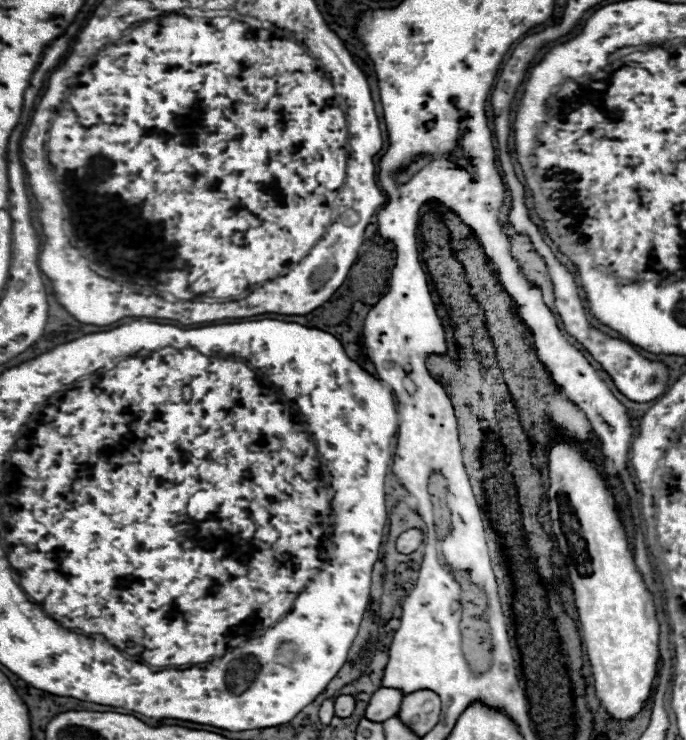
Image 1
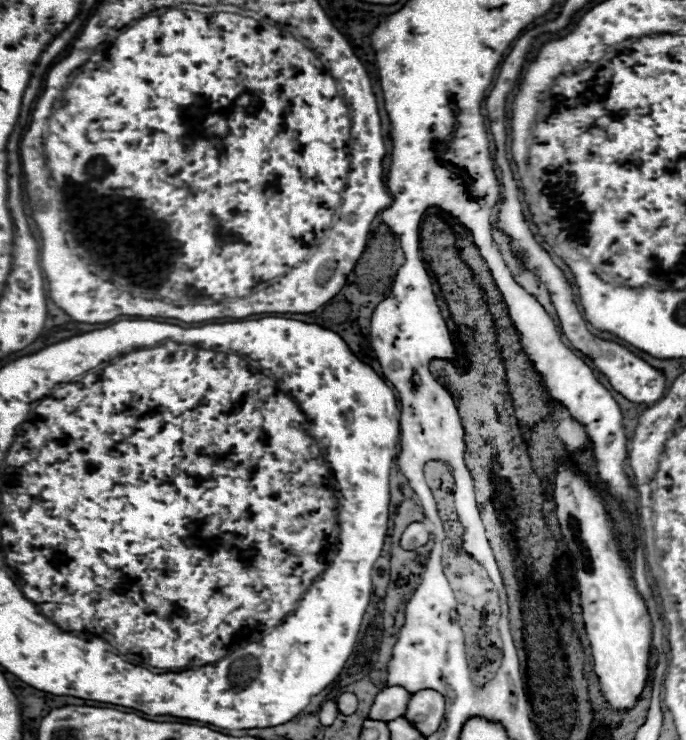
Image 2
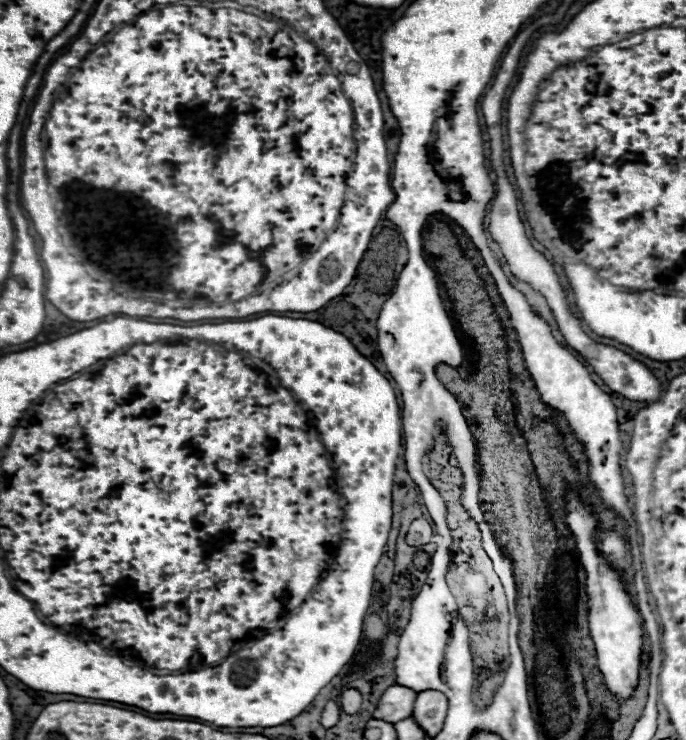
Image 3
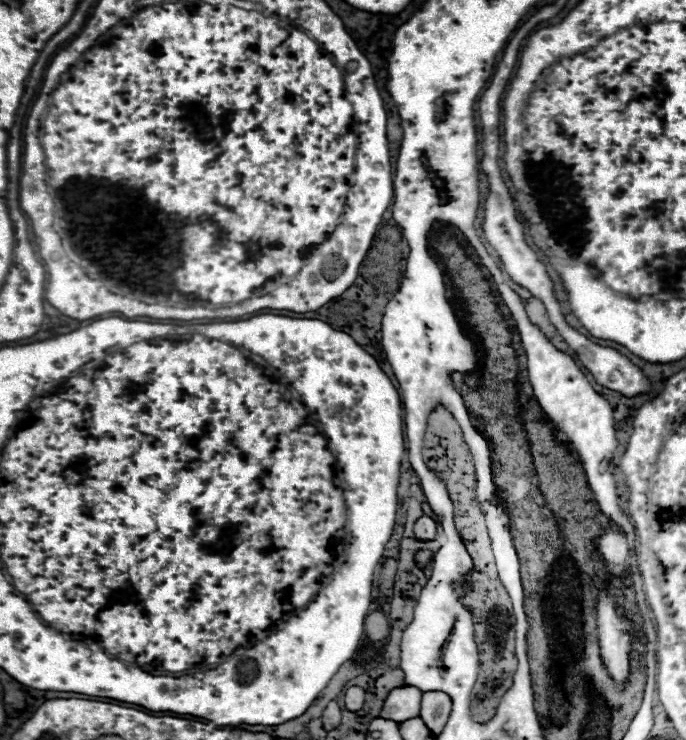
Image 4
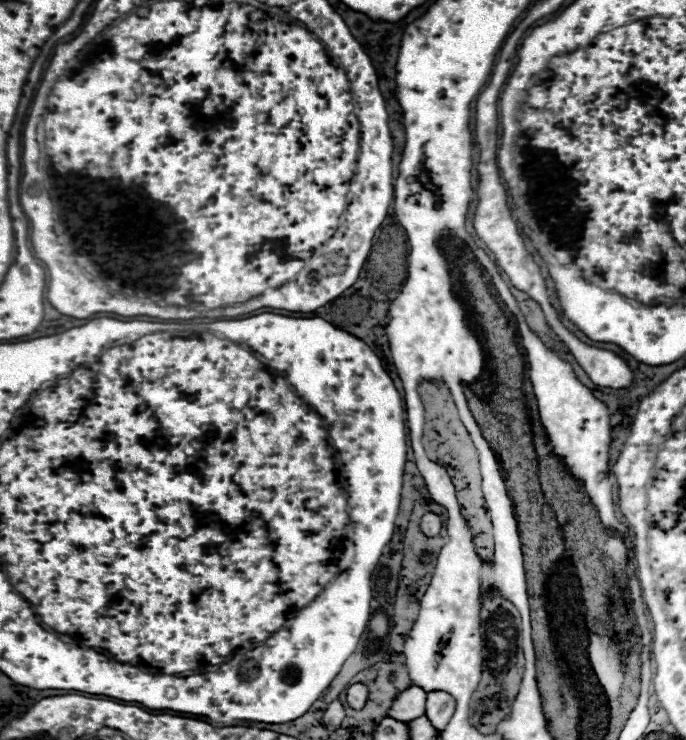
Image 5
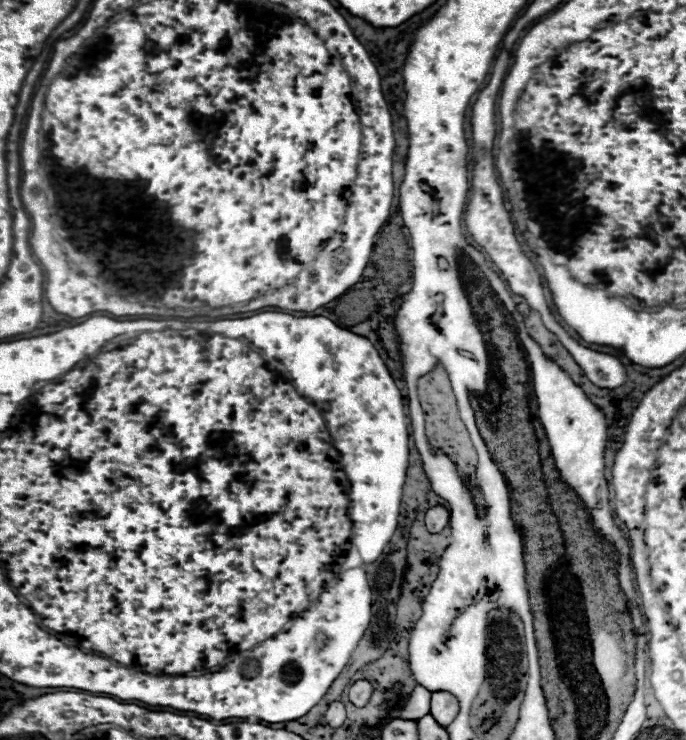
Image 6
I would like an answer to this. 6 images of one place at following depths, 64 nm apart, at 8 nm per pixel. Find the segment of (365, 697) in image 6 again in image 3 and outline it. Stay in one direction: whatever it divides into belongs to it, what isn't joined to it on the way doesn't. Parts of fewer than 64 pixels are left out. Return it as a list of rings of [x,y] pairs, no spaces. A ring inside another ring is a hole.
[[[350,688],[350,690],[346,690],[346,692],[342,694],[340,708],[342,708],[346,714],[354,714],[354,712],[358,712],[360,706],[362,706],[362,694],[360,694],[358,690]]]

